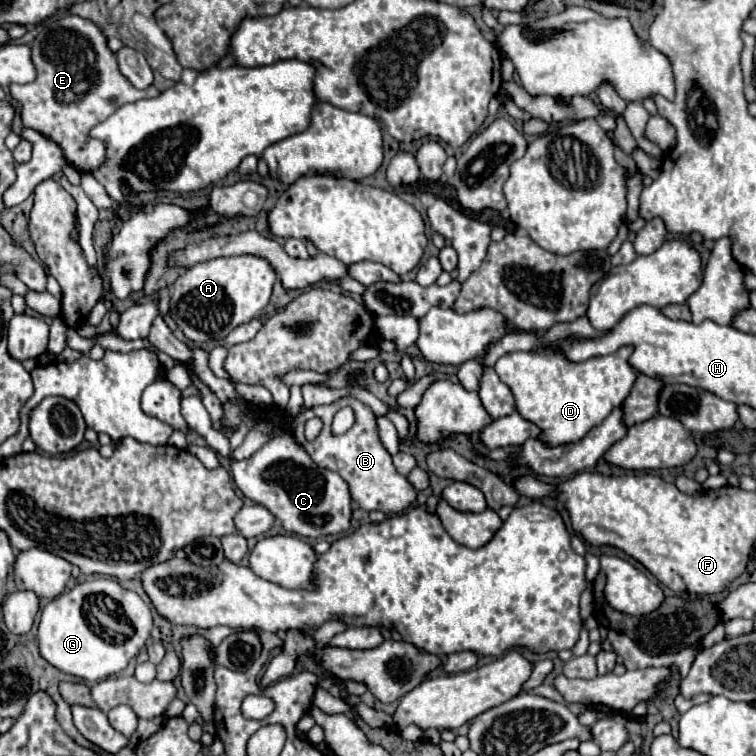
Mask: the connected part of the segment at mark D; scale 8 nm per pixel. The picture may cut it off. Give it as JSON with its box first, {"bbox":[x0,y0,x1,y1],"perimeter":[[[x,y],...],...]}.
{"bbox":[494,346,636,444],"perimeter":[[[544,346],[532,352],[510,352],[498,358],[494,370],[498,378],[510,386],[516,398],[516,410],[522,418],[542,428],[540,440],[548,444],[568,444],[582,440],[594,426],[598,426],[624,398],[636,380],[636,370],[628,358],[632,346],[622,346],[614,354],[596,356],[586,362],[570,362],[562,350]]]}

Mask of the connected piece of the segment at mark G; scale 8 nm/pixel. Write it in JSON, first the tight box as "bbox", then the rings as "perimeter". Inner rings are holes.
{"bbox":[38,578,152,682],"perimeter":[[[98,578],[82,582],[48,602],[38,624],[38,646],[40,654],[54,668],[88,682],[98,682],[124,670],[142,648],[142,642],[148,640],[150,630],[152,614],[146,602],[134,590],[122,588],[116,580]],[[86,608],[108,608],[108,626],[102,626]]]}

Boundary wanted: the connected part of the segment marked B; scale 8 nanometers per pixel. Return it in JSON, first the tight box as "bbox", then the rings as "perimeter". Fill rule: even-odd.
{"bbox":[222,398,416,514],"perimeter":[[[340,398],[338,402],[330,404],[330,406],[316,406],[316,408],[308,408],[296,416],[288,416],[282,408],[278,406],[270,406],[270,408],[248,408],[244,406],[240,400],[226,400],[222,404],[222,410],[224,410],[224,418],[222,418],[222,426],[224,426],[224,436],[228,438],[230,434],[234,434],[234,430],[240,428],[242,420],[246,420],[250,414],[256,416],[256,420],[268,420],[272,416],[276,416],[276,422],[280,428],[288,430],[292,434],[292,438],[302,446],[306,448],[306,452],[310,454],[310,458],[322,466],[322,468],[328,468],[332,472],[338,472],[350,486],[350,492],[352,492],[352,500],[362,508],[362,510],[380,510],[384,514],[398,514],[398,512],[404,512],[416,498],[416,490],[412,488],[412,484],[404,478],[404,476],[398,476],[394,464],[392,464],[392,456],[386,452],[386,448],[382,446],[380,442],[380,436],[378,436],[378,426],[376,426],[376,416],[374,412],[362,404],[360,400],[356,398]],[[344,406],[352,406],[354,412],[356,412],[356,422],[354,426],[342,434],[342,436],[336,436],[332,432],[332,418],[334,414],[344,408]],[[312,416],[318,416],[322,418],[324,422],[324,428],[320,432],[320,436],[314,440],[314,442],[308,442],[304,438],[304,422]]]}

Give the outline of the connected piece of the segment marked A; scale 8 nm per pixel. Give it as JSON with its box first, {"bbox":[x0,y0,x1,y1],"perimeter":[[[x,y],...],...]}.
{"bbox":[170,256,276,344],"perimeter":[[[228,256],[212,258],[194,264],[174,282],[170,296],[170,316],[184,332],[186,338],[196,344],[220,342],[234,328],[256,318],[270,300],[276,272],[258,256]]]}

